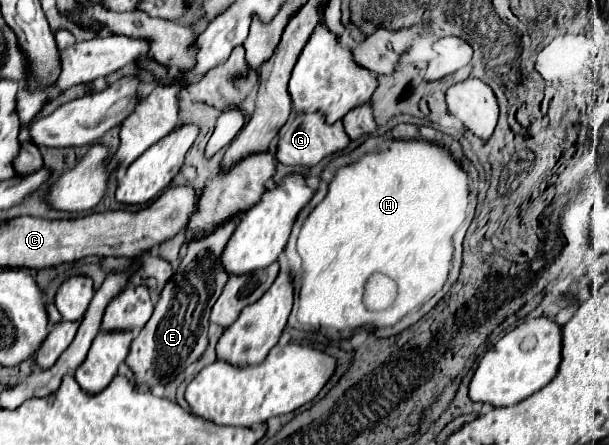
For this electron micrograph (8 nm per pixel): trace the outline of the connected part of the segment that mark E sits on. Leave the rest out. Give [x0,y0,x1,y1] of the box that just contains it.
[126,213,240,387]

